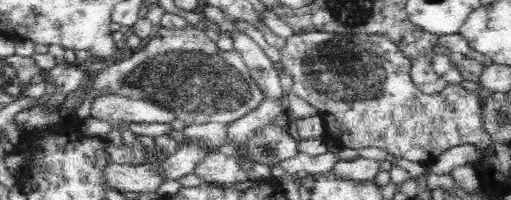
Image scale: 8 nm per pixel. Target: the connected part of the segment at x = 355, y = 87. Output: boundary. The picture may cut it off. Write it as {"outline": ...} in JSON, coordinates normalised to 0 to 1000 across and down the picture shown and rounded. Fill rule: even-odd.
{"outline":[[[613,155],[597,170],[573,170],[558,195],[556,235],[544,255],[548,305],[554,330],[571,370],[571,470],[599,495],[613,535],[622,545],[624,575],[638,605],[636,660],[642,680],[642,705],[652,710],[665,750],[669,745],[744,745],[775,795],[796,795],[798,805],[826,805],[845,815],[861,770],[885,745],[896,725],[926,720],[937,745],[951,745],[961,720],[961,680],[947,650],[947,595],[943,585],[943,525],[951,505],[951,485],[943,490],[920,455],[908,445],[900,425],[875,425],[875,435],[855,475],[834,475],[808,415],[802,380],[802,315],[791,270],[777,250],[775,220],[761,210],[757,190],[736,170],[669,170],[642,165],[632,155]]]}

